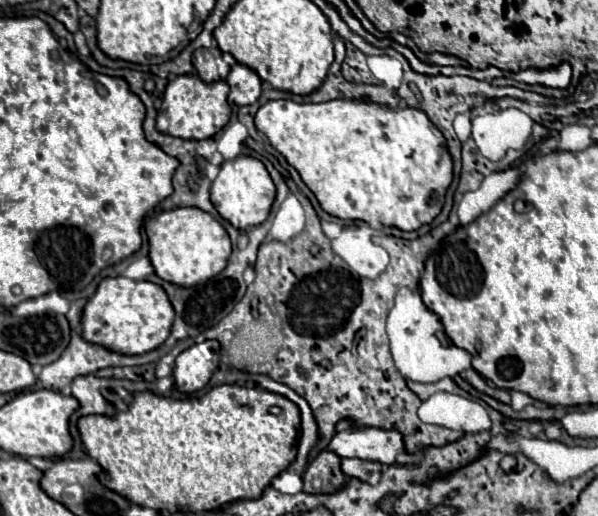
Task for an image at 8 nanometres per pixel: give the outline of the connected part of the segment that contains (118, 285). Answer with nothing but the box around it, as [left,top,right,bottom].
[83,276,173,356]

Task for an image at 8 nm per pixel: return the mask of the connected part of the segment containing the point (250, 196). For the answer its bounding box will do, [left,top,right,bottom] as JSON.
[211,156,275,232]

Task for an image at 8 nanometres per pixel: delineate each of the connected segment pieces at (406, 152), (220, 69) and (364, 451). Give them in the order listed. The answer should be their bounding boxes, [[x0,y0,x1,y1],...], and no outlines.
[[255,100,453,232],[193,48,235,82],[329,422,405,466]]

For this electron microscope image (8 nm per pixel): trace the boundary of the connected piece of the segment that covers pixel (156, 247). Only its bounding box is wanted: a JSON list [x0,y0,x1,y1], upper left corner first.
[145,208,231,288]

